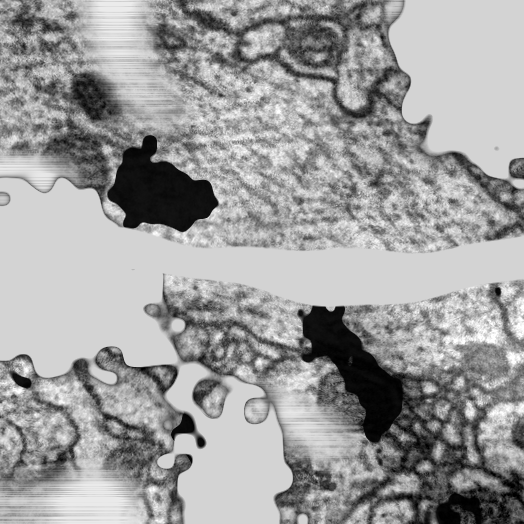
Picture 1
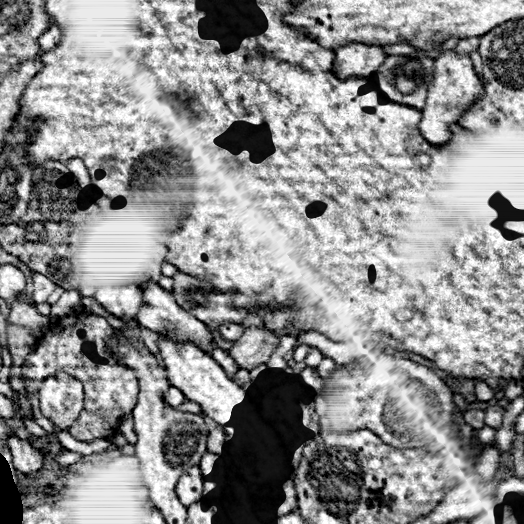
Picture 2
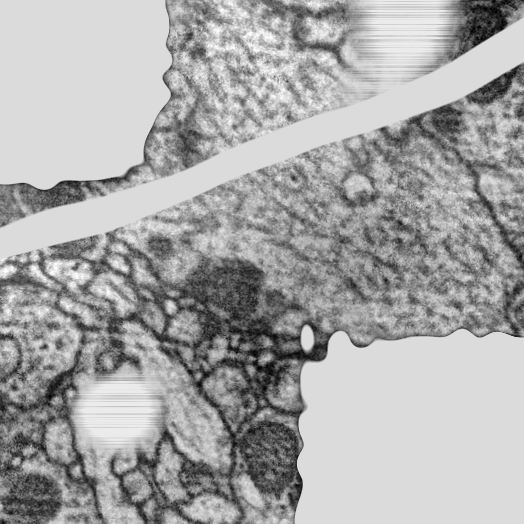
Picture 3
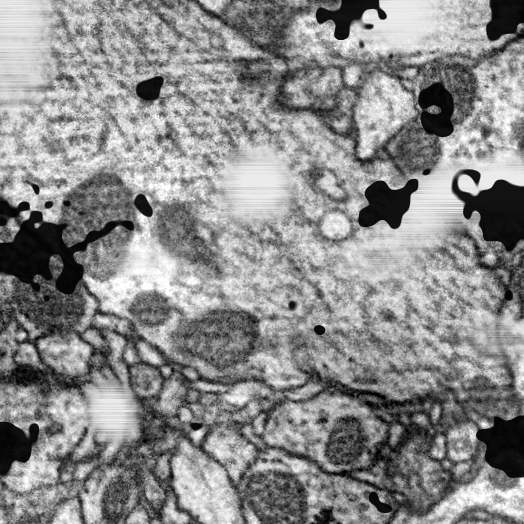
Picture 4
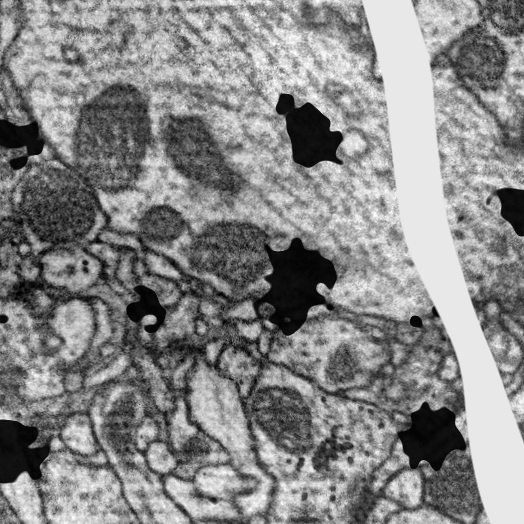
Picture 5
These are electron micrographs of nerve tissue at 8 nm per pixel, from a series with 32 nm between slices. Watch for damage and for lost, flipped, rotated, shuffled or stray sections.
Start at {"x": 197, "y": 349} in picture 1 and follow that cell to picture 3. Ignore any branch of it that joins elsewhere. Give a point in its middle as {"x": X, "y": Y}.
{"x": 188, "y": 328}

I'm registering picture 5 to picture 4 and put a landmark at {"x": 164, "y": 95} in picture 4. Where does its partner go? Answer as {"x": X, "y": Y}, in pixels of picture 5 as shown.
{"x": 182, "y": 10}

